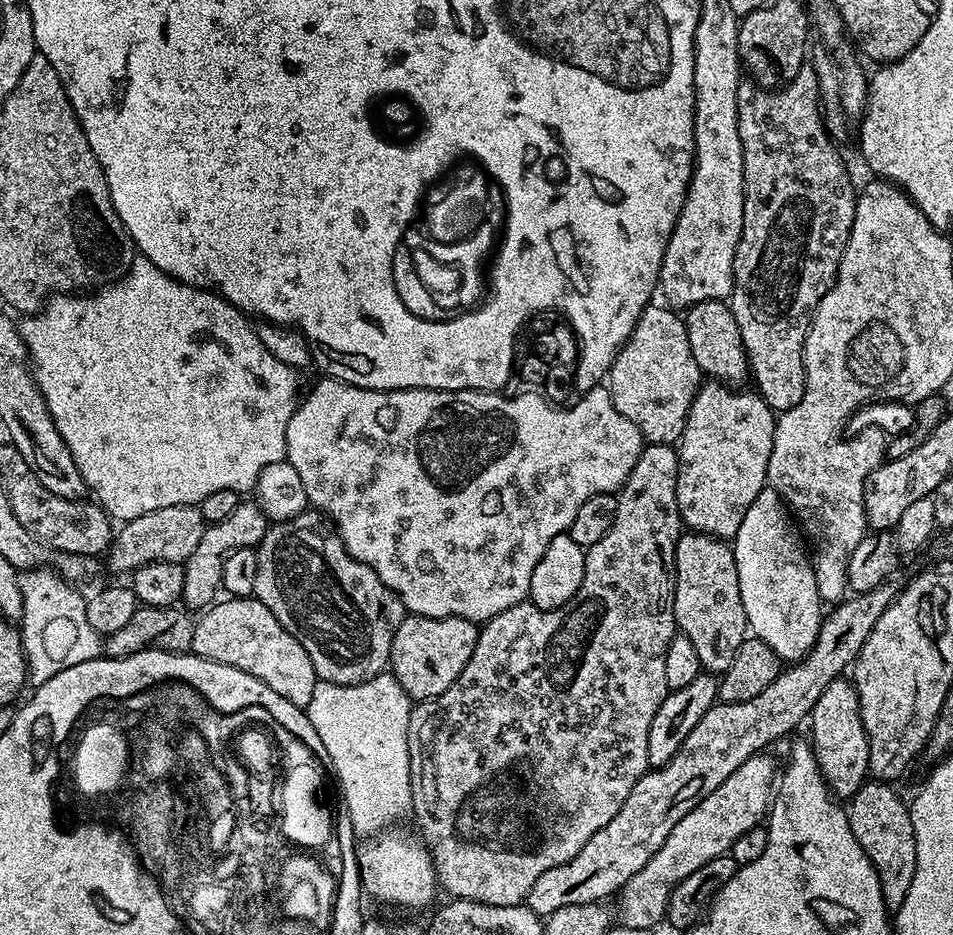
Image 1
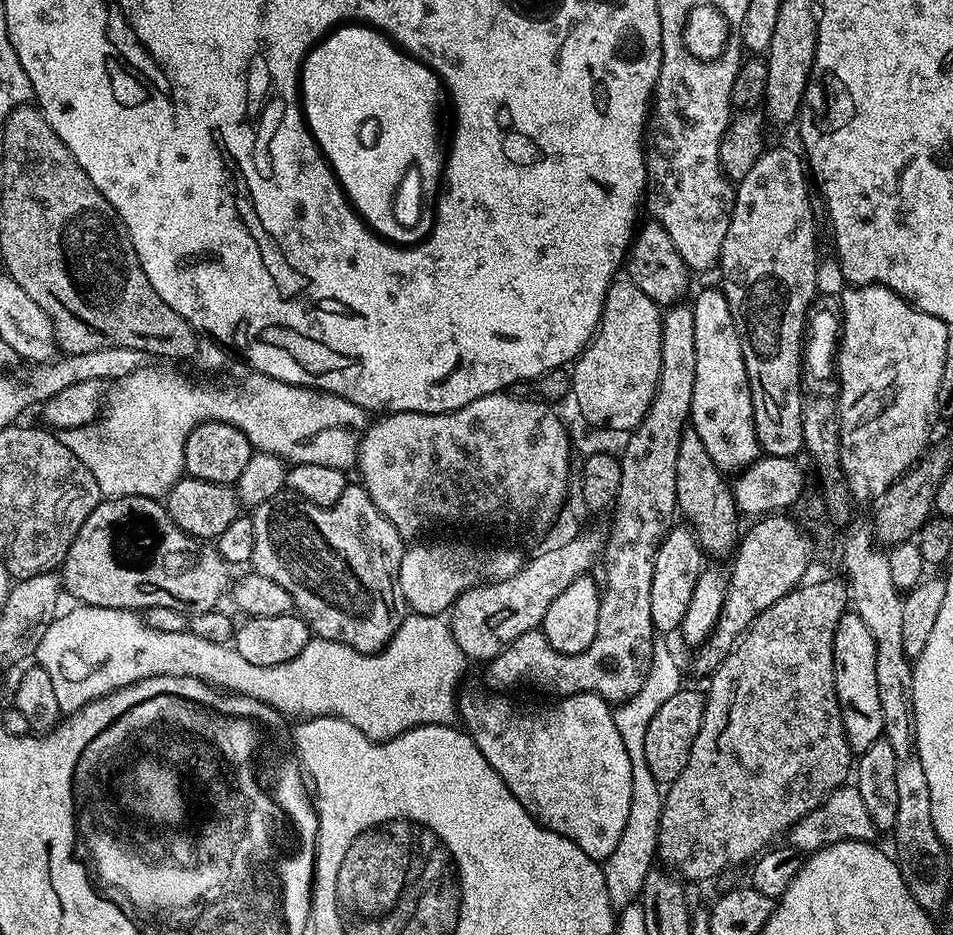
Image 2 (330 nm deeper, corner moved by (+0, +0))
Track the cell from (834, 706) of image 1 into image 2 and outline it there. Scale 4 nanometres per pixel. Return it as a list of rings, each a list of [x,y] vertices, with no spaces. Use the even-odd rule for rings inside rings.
[[[855,610],[845,611],[838,622],[838,630],[834,630],[834,678],[848,744],[856,754],[870,750],[870,746],[874,746],[874,742],[881,740],[884,734],[882,702],[878,698],[878,674],[874,672],[875,662],[874,634],[870,634],[866,622],[862,622]]]

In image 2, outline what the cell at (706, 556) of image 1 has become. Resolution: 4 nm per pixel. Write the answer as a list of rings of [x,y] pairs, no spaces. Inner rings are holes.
[[[691,426],[680,433],[678,442],[678,470],[676,471],[676,506],[679,515],[685,516],[687,523],[696,534],[696,541],[709,557],[724,556],[735,549],[741,535],[741,517],[738,515],[735,498],[725,473],[710,458],[702,438]]]

